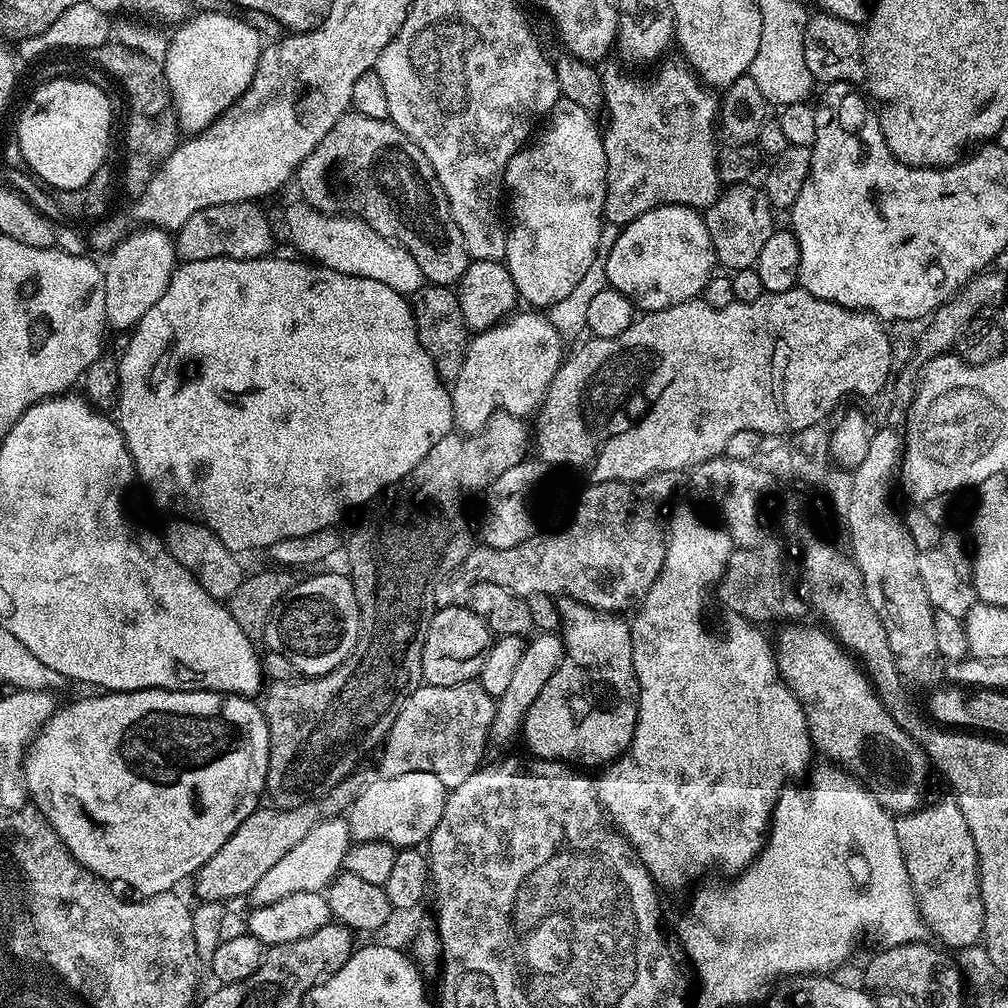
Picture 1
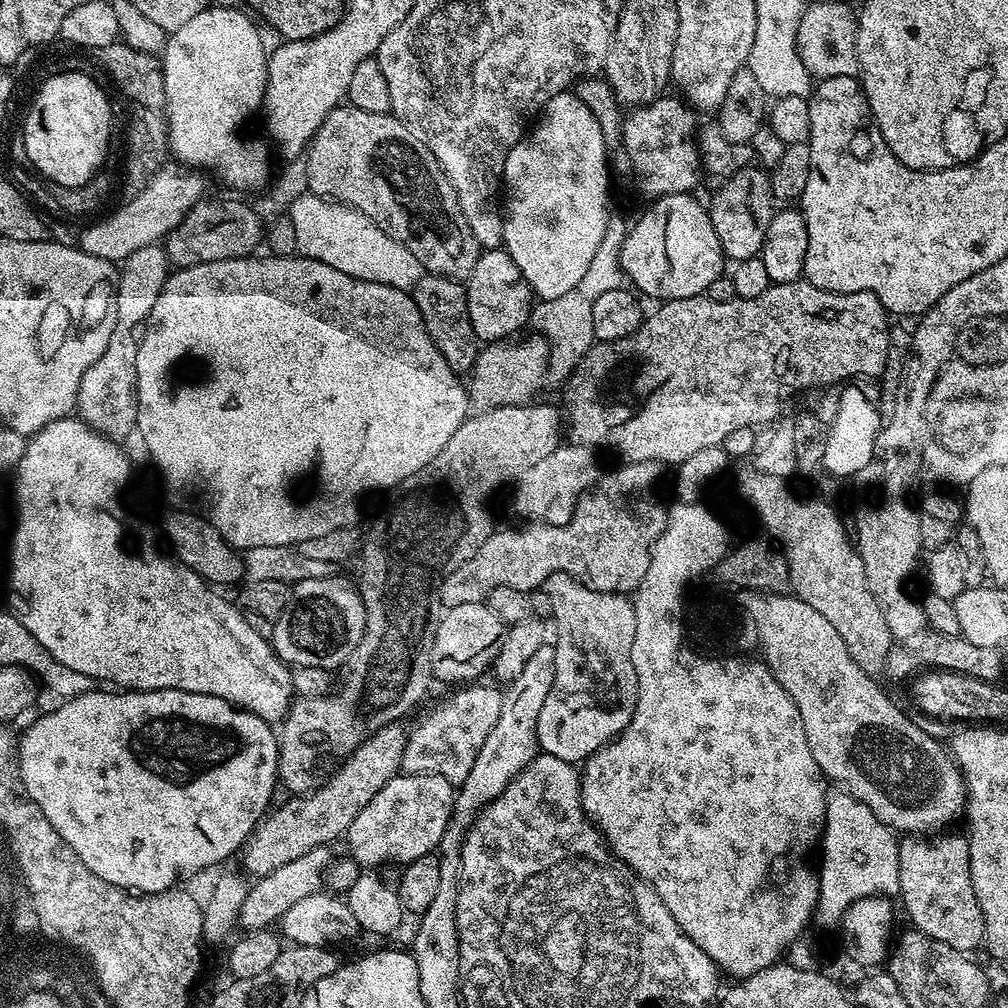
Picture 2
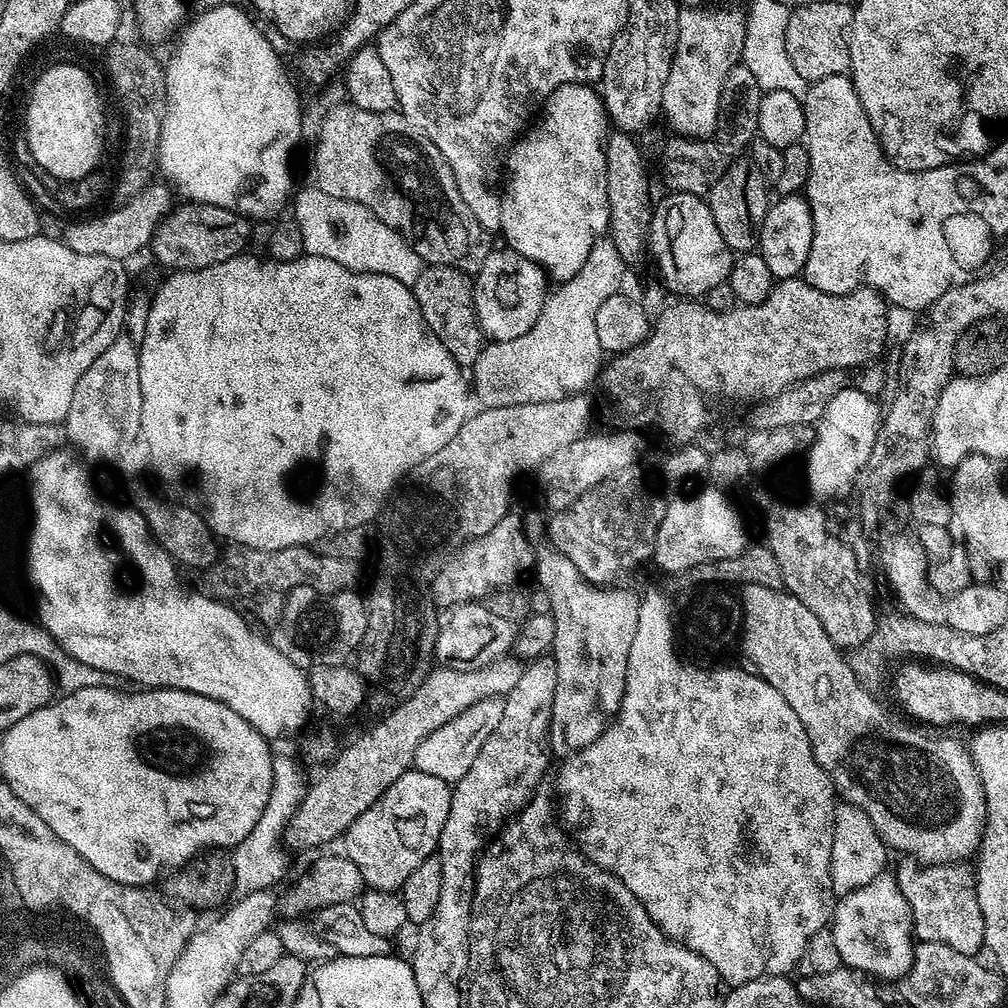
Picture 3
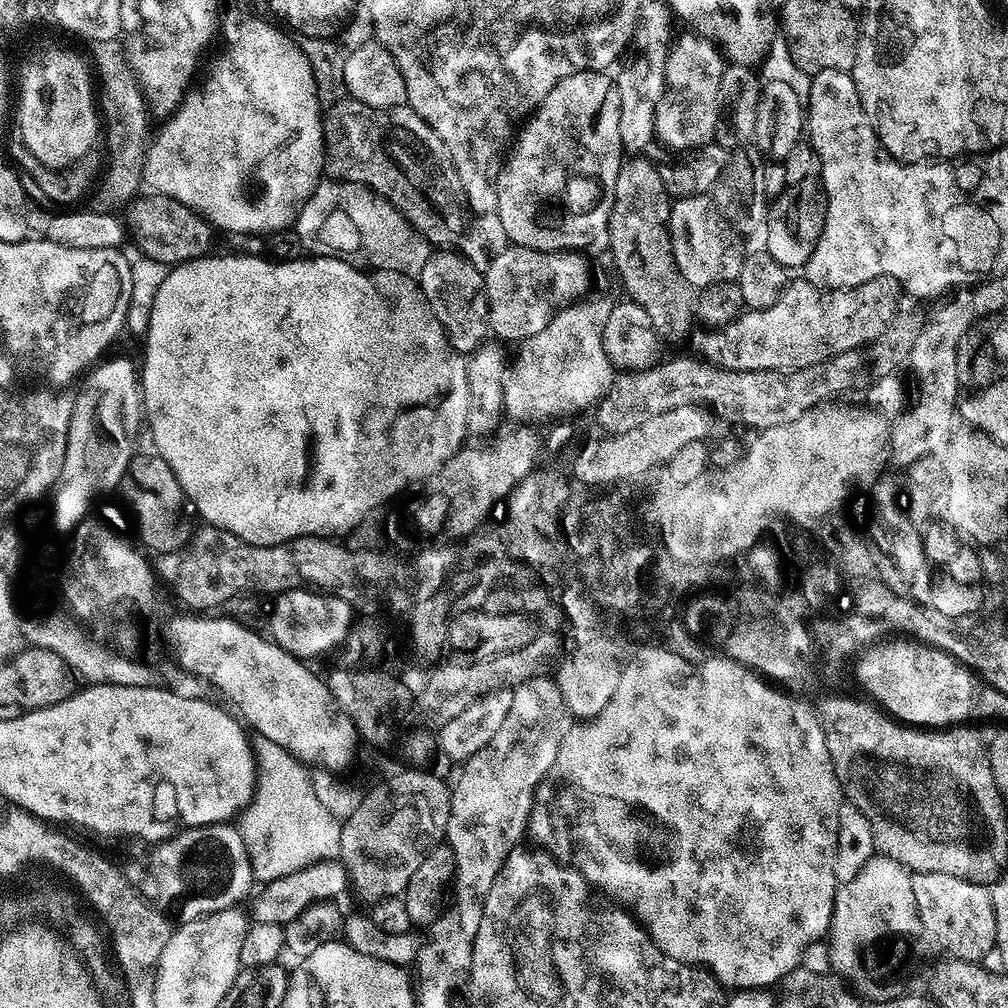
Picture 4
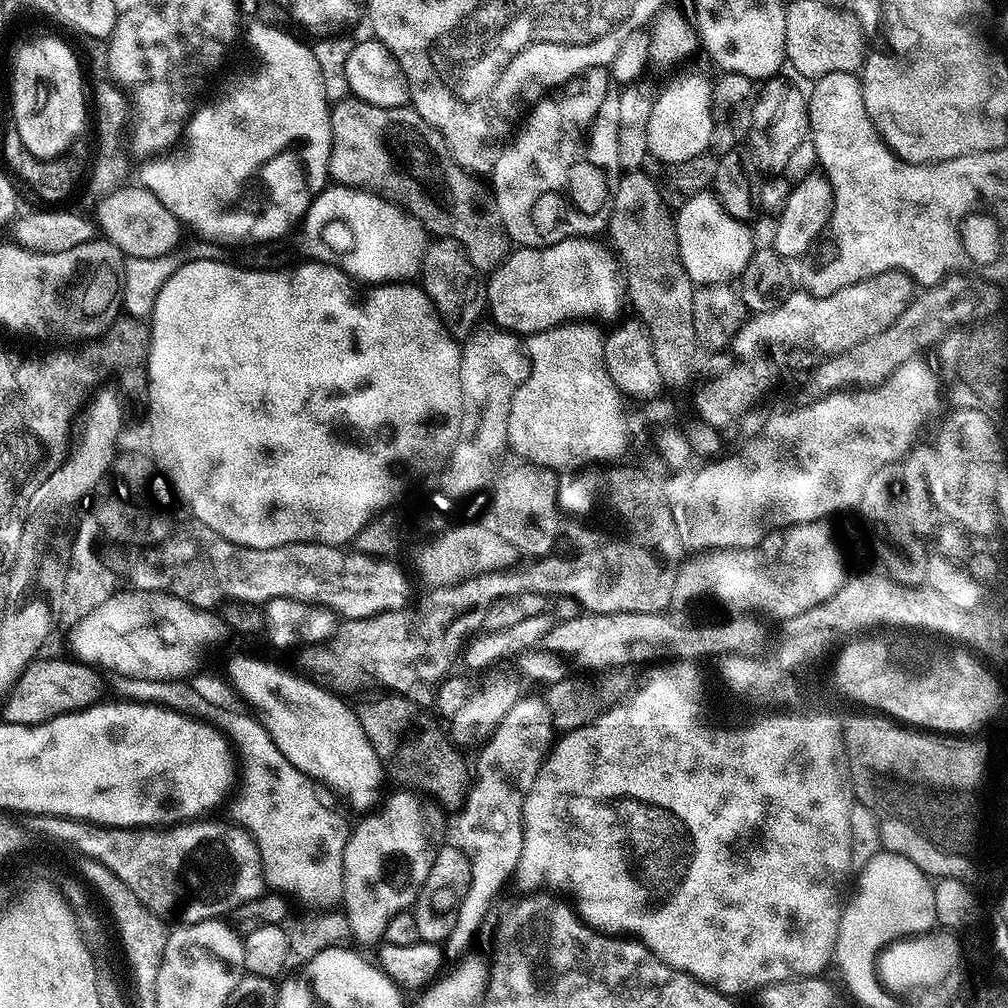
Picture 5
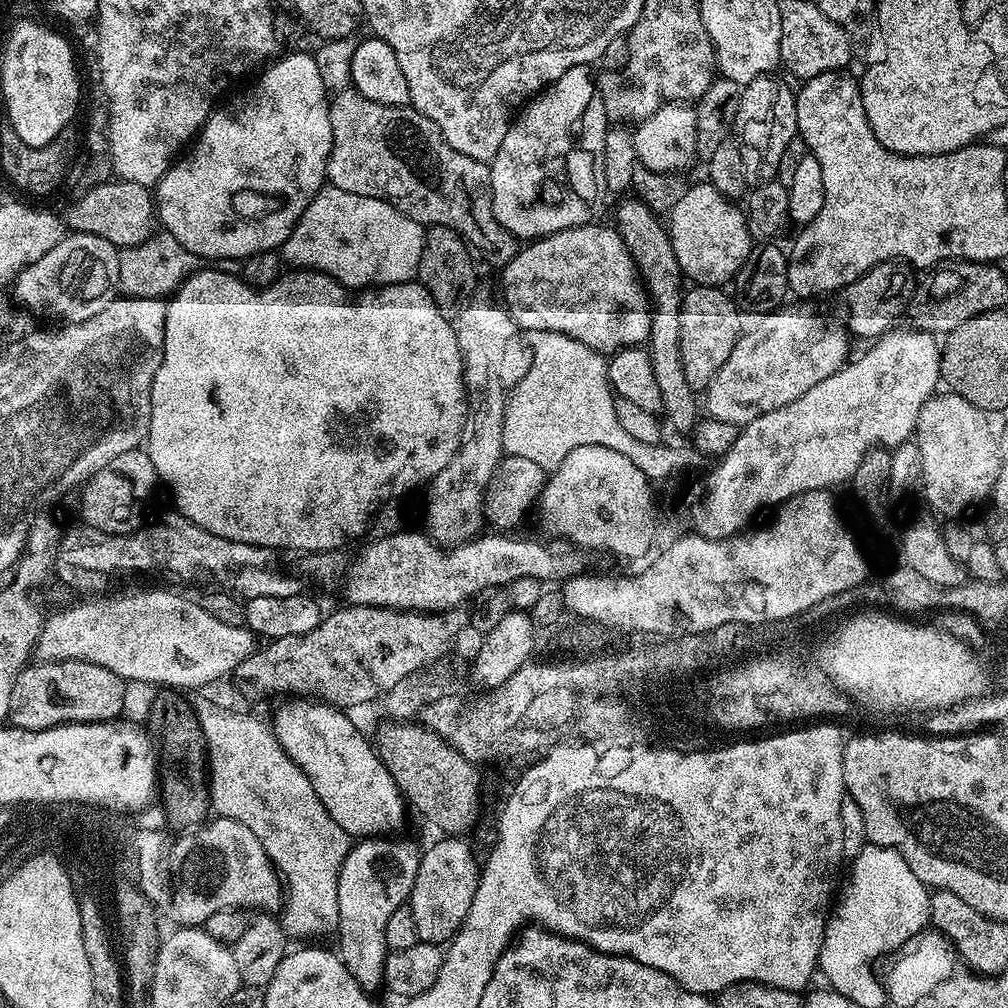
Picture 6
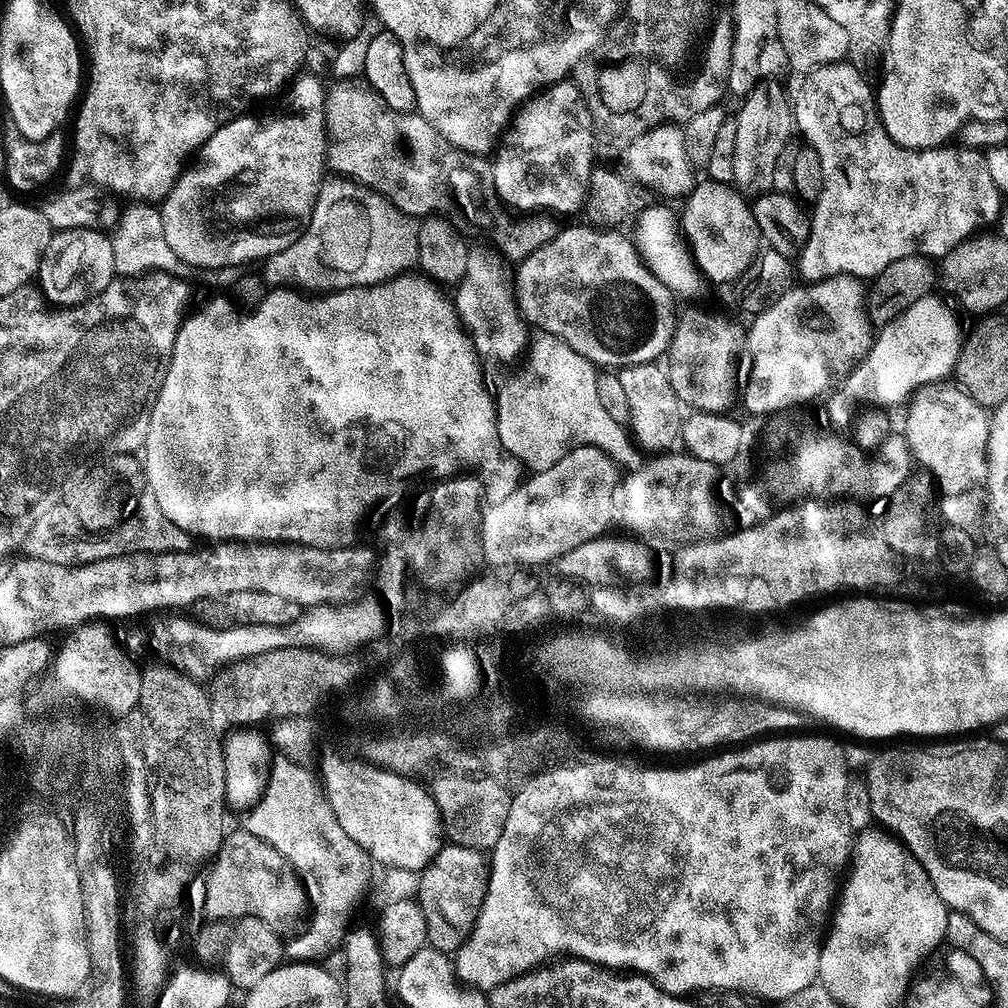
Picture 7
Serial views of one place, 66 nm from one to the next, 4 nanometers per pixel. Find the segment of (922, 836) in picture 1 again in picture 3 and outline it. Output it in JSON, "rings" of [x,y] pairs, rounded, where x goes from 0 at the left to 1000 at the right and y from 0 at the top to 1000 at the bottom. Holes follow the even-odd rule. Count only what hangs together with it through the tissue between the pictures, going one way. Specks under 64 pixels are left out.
{"rings":[[[897,849],[892,853],[887,868],[904,901],[908,930],[912,934],[935,935],[951,945],[968,948],[975,941],[977,916],[964,878],[965,864],[953,855],[915,858],[905,850]]]}

